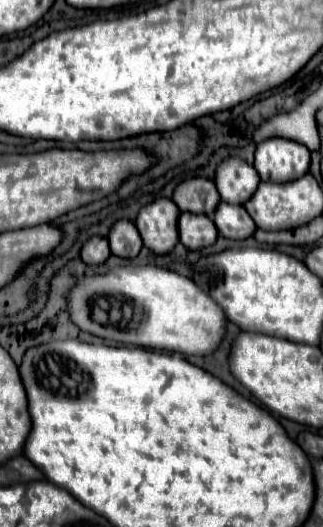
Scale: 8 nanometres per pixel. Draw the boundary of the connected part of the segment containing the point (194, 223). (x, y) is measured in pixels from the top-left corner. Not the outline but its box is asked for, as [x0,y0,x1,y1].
[179,214,219,250]

